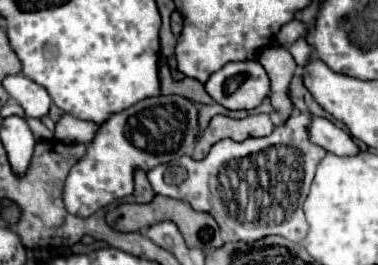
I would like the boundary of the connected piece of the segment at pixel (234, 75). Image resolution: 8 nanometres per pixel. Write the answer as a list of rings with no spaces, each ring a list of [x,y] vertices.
[[[257,60],[231,62],[205,82],[207,94],[229,110],[257,108],[269,94],[269,76]]]

